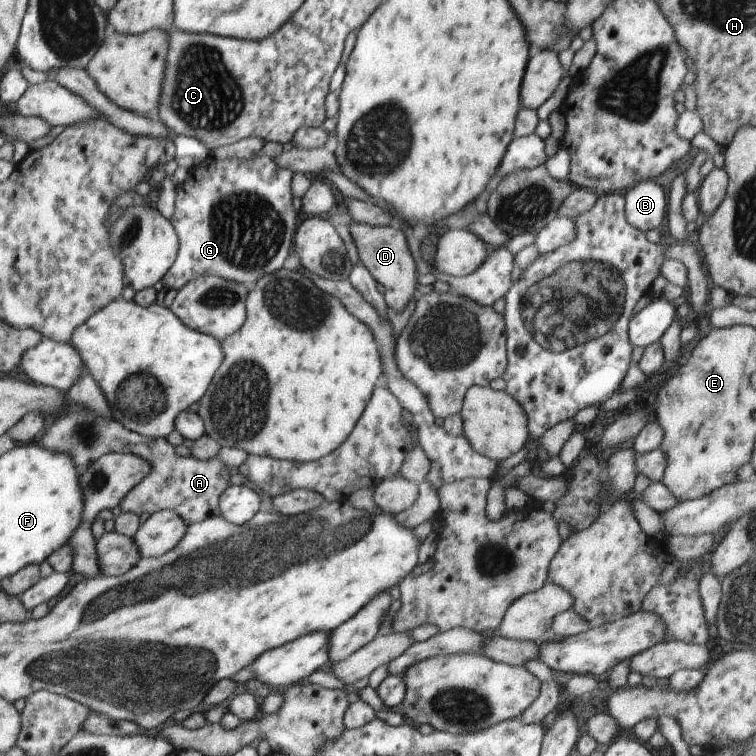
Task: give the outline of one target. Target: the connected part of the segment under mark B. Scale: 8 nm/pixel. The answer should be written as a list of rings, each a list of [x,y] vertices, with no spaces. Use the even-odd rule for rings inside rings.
[[[640,181],[623,192],[625,196],[625,217],[643,233],[658,228],[666,218],[668,200],[660,184]]]

